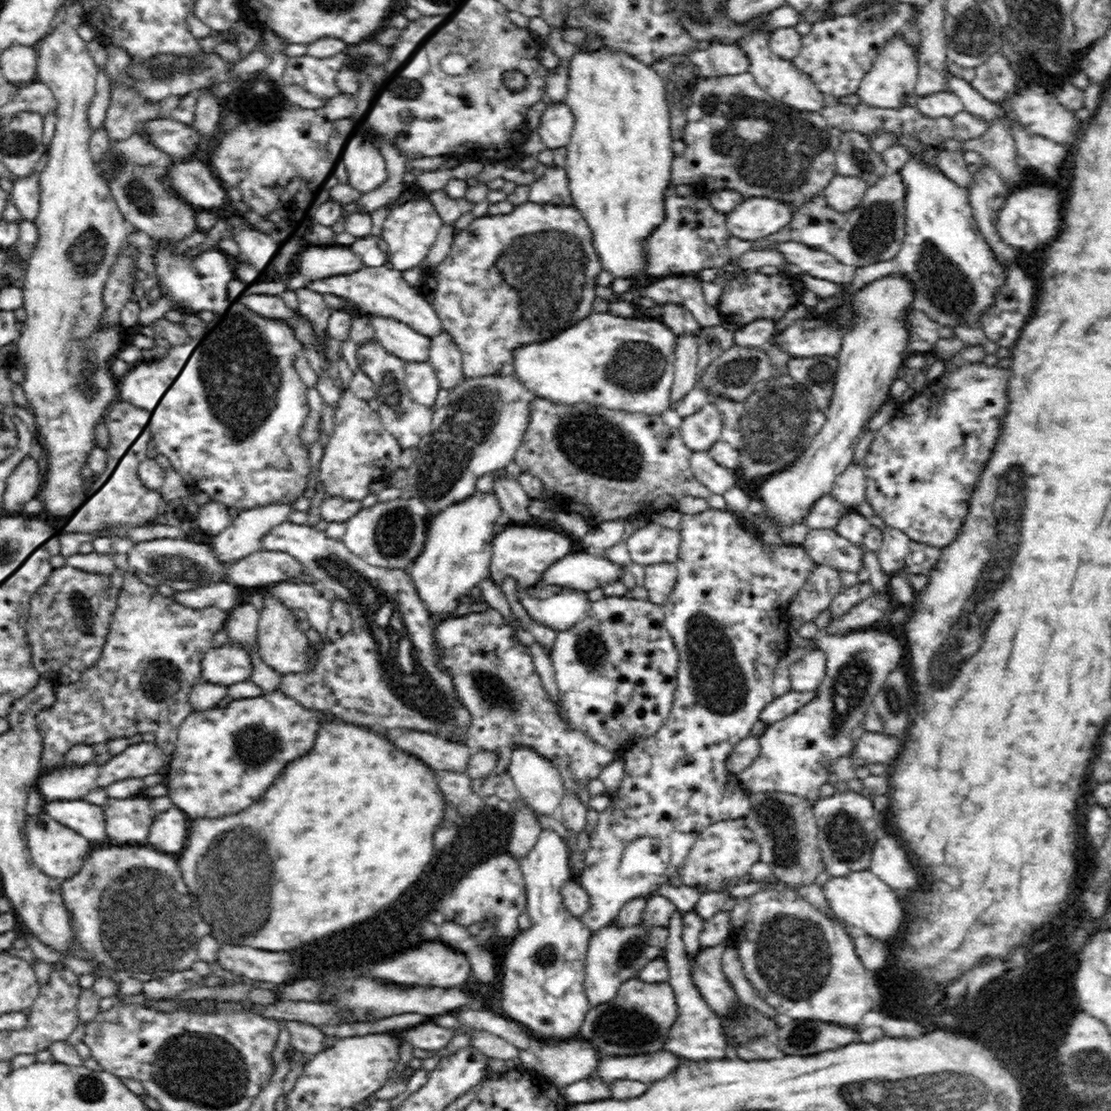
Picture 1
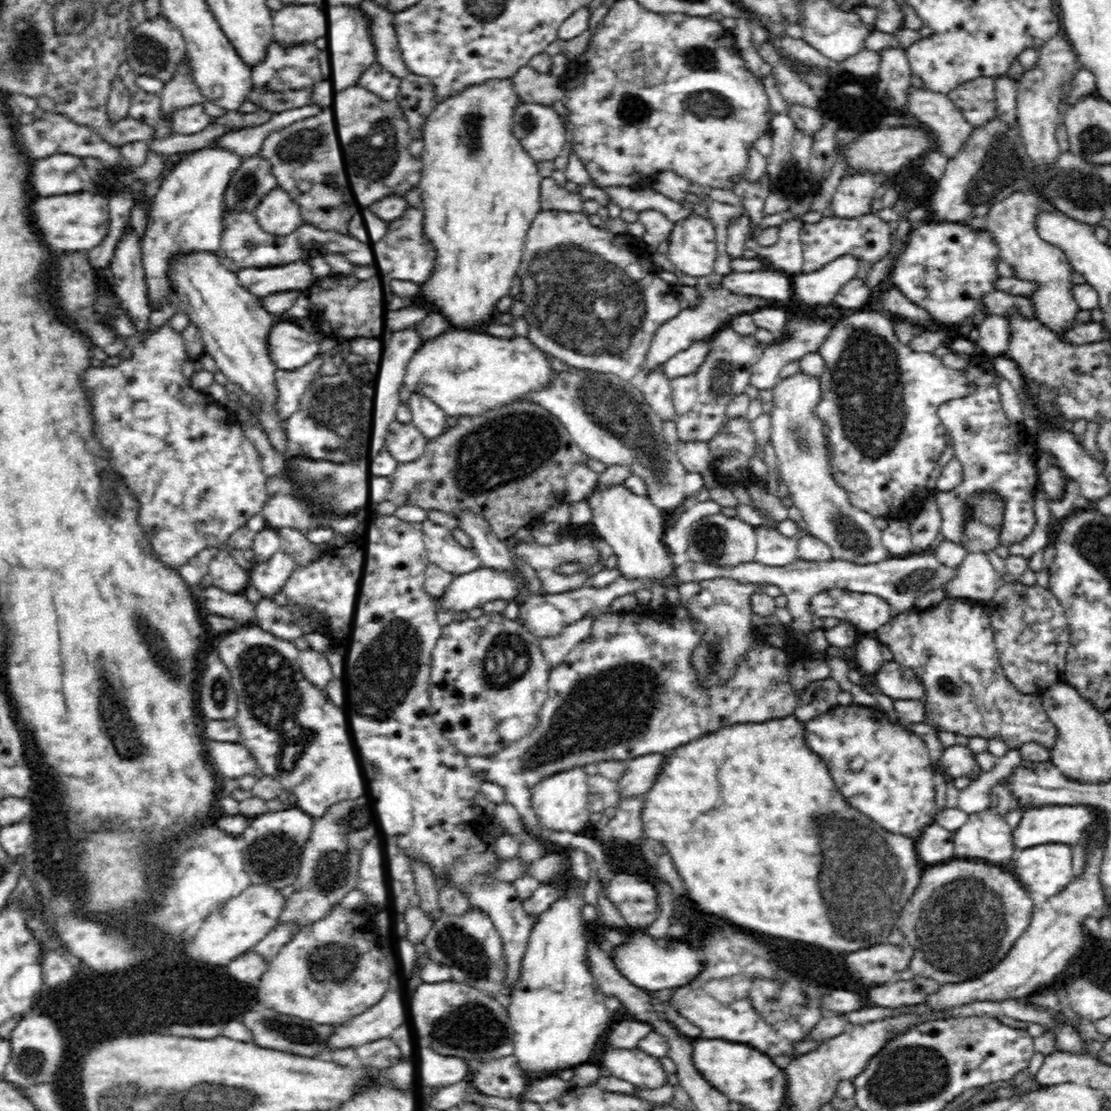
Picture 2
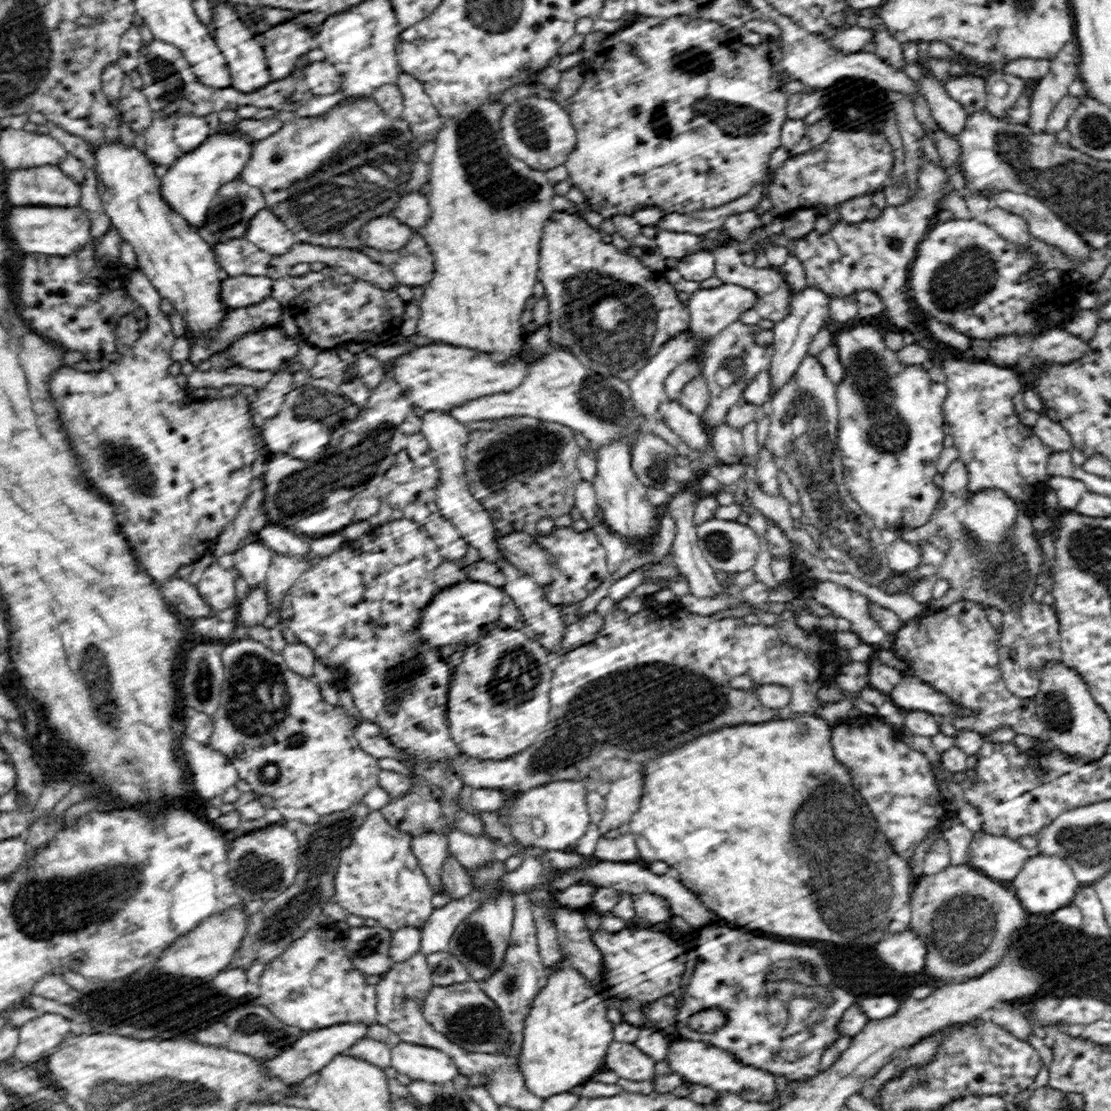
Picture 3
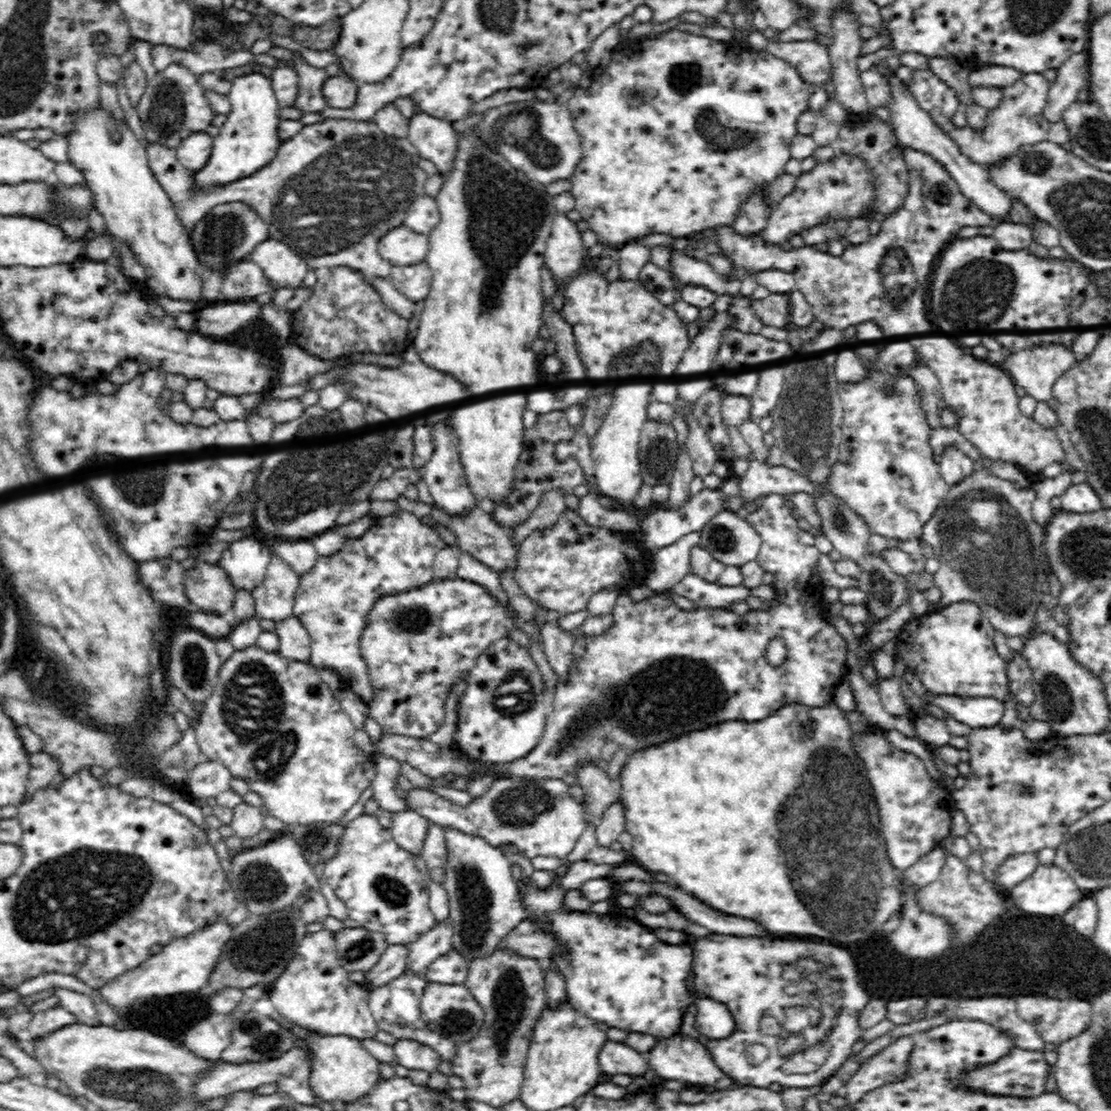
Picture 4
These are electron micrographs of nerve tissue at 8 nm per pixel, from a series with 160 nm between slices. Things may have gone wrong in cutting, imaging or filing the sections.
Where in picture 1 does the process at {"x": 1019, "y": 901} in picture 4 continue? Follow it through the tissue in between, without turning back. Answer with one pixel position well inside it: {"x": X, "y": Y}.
{"x": 55, "y": 850}

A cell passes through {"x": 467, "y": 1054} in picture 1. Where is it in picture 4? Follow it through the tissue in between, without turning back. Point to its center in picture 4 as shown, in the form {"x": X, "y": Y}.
{"x": 616, "y": 1058}

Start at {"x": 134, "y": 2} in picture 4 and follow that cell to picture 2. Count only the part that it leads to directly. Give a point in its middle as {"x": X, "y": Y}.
{"x": 215, "y": 65}

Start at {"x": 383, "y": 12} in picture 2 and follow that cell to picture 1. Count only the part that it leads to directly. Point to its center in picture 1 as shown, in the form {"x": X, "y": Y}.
{"x": 740, "y": 5}

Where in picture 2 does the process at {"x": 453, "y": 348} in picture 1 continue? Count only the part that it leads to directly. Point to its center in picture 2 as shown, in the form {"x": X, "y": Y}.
{"x": 657, "y": 392}

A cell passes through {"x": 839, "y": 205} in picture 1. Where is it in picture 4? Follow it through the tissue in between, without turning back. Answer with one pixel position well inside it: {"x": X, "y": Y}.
{"x": 284, "y": 265}

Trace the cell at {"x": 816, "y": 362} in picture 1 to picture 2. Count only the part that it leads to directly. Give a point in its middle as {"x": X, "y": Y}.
{"x": 292, "y": 385}

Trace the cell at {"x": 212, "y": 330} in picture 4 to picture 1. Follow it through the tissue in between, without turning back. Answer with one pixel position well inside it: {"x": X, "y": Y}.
{"x": 817, "y": 264}

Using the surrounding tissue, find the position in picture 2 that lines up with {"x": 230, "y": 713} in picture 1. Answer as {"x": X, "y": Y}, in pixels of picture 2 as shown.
{"x": 874, "y": 716}

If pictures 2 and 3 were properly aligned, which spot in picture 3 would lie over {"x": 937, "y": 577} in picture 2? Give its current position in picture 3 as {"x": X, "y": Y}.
{"x": 938, "y": 577}

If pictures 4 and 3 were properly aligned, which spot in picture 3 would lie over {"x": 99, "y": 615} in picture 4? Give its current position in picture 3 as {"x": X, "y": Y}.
{"x": 102, "y": 632}

